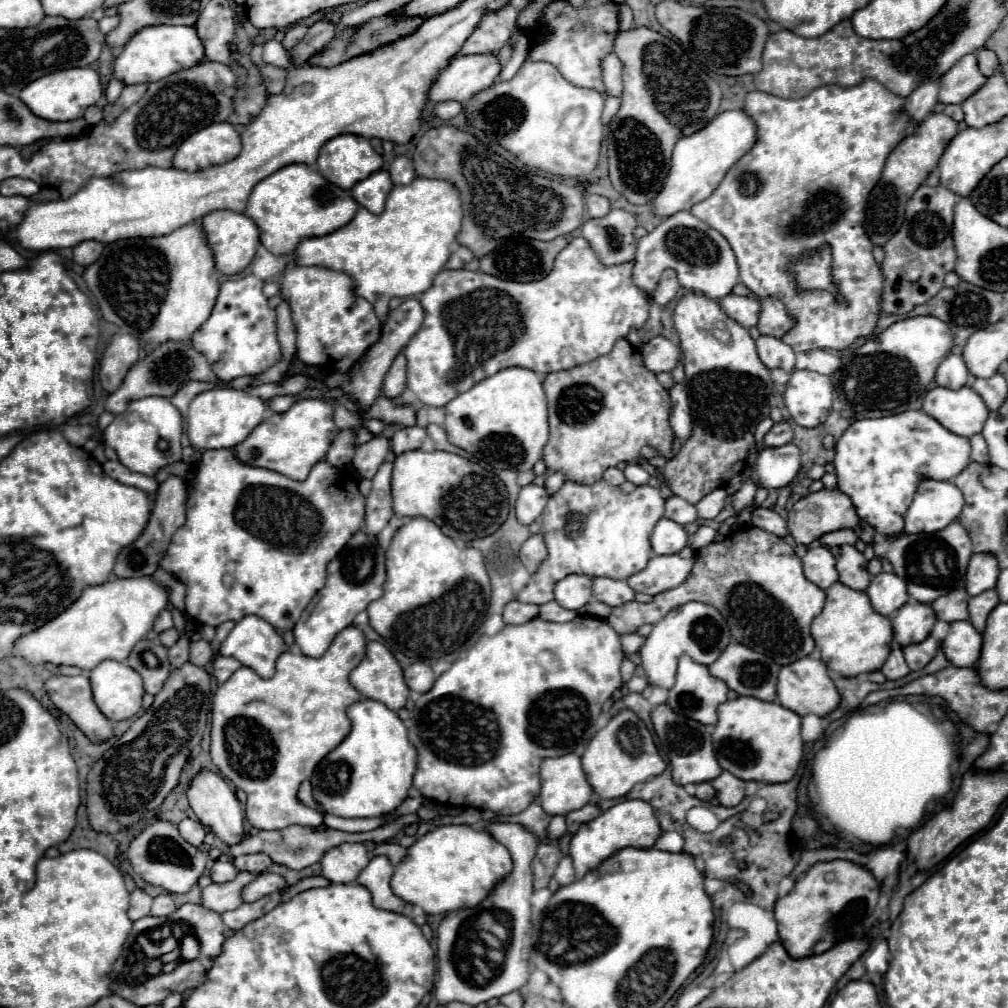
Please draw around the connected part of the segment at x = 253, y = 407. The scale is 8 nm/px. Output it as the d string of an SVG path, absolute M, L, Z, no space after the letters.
M212 388L198 394L190 402L186 432L188 432L190 444L198 450L234 448L266 418L266 414L268 414L266 402L258 396L252 396L244 390L234 390L234 388Z

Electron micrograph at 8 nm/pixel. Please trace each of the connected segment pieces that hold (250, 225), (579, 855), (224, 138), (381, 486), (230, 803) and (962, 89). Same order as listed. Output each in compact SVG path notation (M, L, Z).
M214 210L202 218L204 232L208 236L208 244L214 250L214 260L216 268L222 274L240 274L254 258L258 246L260 246L260 230L256 222L252 222L250 216L242 212L232 212L232 210Z
M622 800L616 806L602 812L592 822L586 822L580 826L580 830L572 836L570 842L570 858L574 864L574 876L582 878L586 872L594 870L598 864L602 864L606 858L614 856L618 850L634 846L634 848L652 848L656 844L656 838L660 836L660 824L656 820L656 814L652 806L644 800Z
M216 122L188 136L174 154L174 168L200 170L224 164L240 154L240 134L230 122Z
M384 462L376 476L372 478L372 490L366 498L366 534L378 534L388 520L394 516L392 510L392 494L390 494L390 476L392 476L392 464Z
M210 770L198 772L196 778L190 784L188 802L194 810L194 814L198 816L198 820L206 828L210 828L224 844L234 846L234 844L240 844L244 840L244 816L242 816L240 802L238 802L236 794L232 792L232 788L224 782L224 778L220 774L210 772Z
M966 54L958 64L954 64L942 78L938 100L944 104L962 104L980 86L984 86L986 76L978 68L976 54Z

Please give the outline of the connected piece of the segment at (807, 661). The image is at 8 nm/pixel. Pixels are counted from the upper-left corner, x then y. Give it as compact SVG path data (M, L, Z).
M804 656L788 666L782 666L782 670L778 674L778 702L784 708L790 708L800 716L806 716L806 714L826 716L838 706L840 694L832 682L832 678L828 676L826 664L822 660L814 660L810 656Z

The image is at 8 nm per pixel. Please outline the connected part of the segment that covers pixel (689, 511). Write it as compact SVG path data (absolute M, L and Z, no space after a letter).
M672 496L666 500L666 516L682 526L690 524L696 520L696 506L686 502L684 498L678 498L678 496Z

